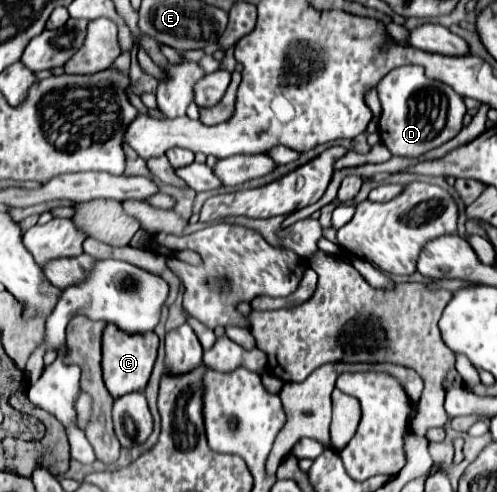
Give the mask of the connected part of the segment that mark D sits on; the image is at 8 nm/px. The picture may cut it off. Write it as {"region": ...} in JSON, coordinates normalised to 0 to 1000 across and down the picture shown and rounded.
{"region":[[[843,132],[791,140],[791,148],[779,148],[779,157],[763,165],[759,185],[771,213],[763,274],[791,315],[851,315],[855,307],[911,283],[932,258],[932,238],[940,230],[932,197],[920,193],[903,173],[879,161],[863,161],[855,152],[855,140],[847,140]]]}

